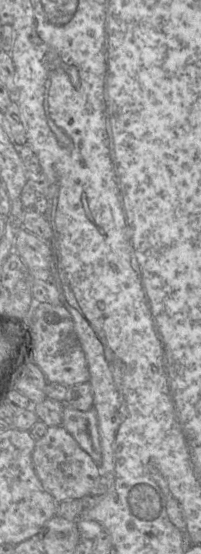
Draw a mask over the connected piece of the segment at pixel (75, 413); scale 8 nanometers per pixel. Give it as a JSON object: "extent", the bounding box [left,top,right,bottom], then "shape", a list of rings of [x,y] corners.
{"extent":[61,404,102,466],"shape":[[[65,404],[61,426],[72,435],[79,446],[100,466],[102,463],[102,445],[98,415],[95,408],[80,411]]]}

